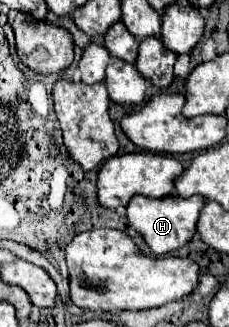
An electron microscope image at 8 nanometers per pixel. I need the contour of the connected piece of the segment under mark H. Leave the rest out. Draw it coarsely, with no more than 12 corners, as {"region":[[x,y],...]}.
{"region":[[135,195],[129,225],[151,255],[183,247],[201,197]]}

